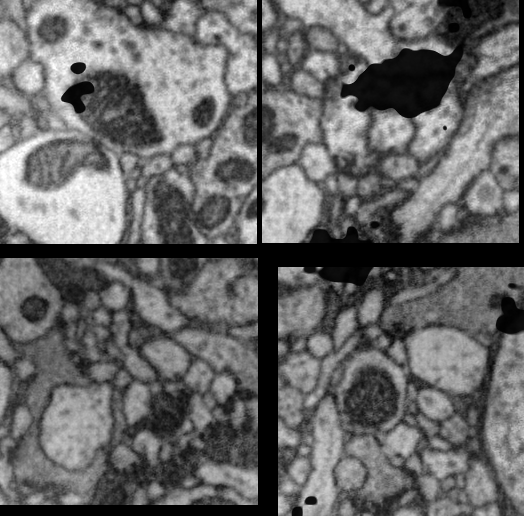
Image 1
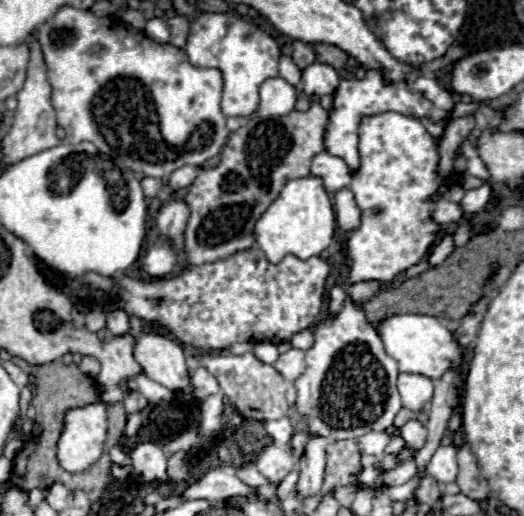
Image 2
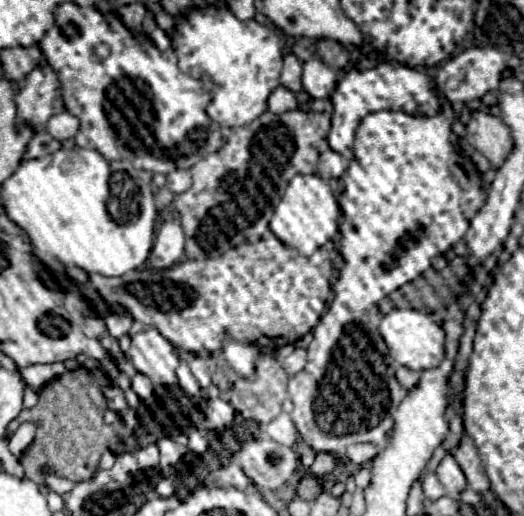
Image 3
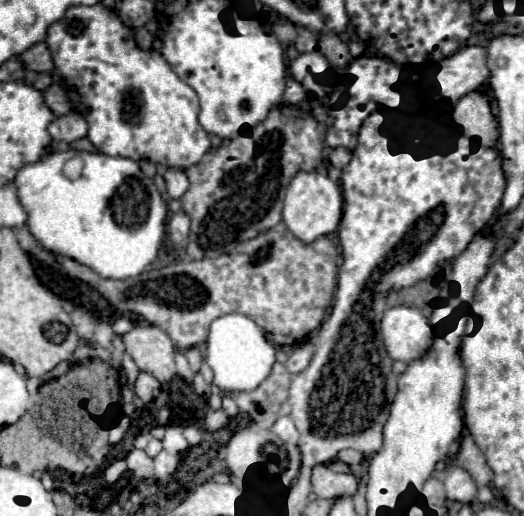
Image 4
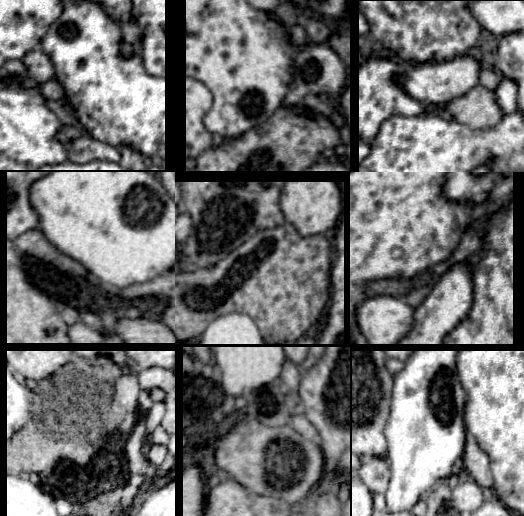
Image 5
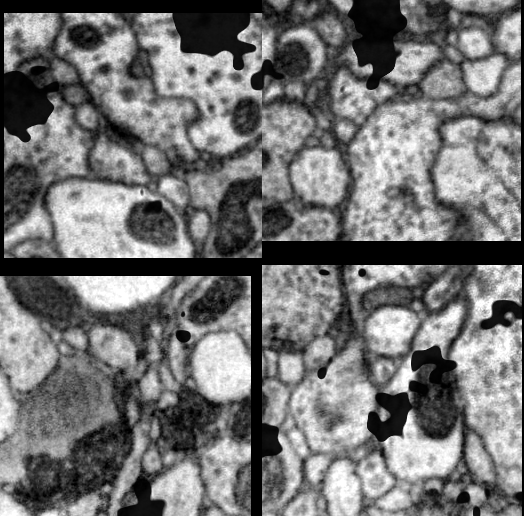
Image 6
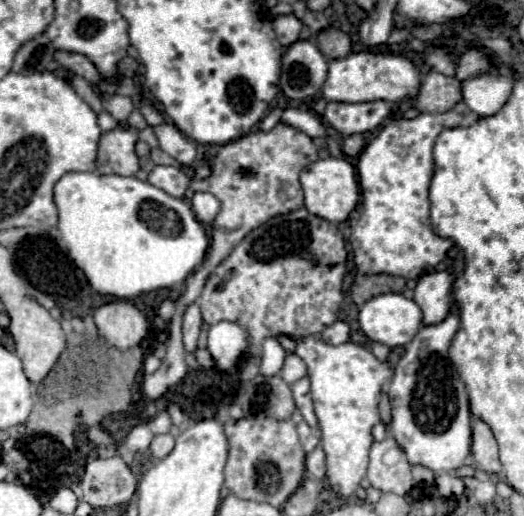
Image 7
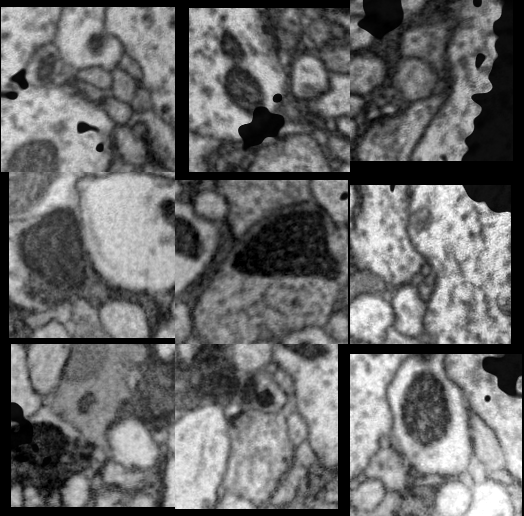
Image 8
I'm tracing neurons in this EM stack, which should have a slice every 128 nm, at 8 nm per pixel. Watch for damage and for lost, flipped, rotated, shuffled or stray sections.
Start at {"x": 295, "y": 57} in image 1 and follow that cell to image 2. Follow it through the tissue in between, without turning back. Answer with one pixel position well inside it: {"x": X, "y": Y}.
{"x": 303, "y": 54}

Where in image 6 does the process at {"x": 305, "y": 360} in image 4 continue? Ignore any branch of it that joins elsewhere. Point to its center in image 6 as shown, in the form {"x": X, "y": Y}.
{"x": 320, "y": 352}

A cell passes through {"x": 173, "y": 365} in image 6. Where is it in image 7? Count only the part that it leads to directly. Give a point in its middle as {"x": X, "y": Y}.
{"x": 192, "y": 318}

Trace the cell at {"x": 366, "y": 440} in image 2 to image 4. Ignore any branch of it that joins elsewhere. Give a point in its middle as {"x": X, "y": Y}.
{"x": 352, "y": 458}

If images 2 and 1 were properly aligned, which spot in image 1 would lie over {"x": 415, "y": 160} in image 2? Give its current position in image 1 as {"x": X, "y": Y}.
{"x": 409, "y": 144}

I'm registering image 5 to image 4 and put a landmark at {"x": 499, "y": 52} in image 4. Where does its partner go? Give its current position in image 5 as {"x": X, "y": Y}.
{"x": 512, "y": 53}

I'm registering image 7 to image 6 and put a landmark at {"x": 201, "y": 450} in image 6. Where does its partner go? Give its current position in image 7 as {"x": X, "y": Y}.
{"x": 212, "y": 433}

